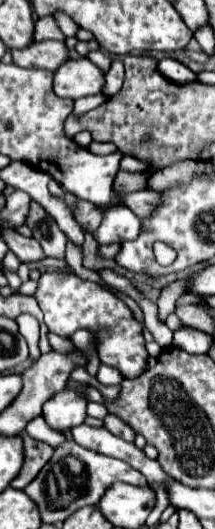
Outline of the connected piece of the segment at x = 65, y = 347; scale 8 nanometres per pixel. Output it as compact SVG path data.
M53 333L48 334L49 343L52 348L63 354L75 352L76 347L72 344L69 338L61 337Z

